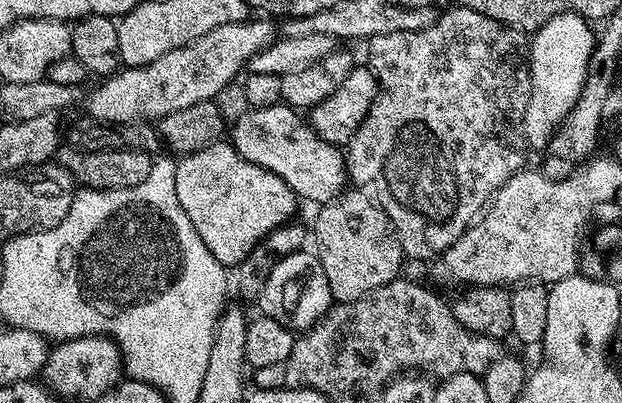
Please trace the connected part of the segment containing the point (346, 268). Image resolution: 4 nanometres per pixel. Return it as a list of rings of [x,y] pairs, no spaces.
[[[355,187],[345,188],[332,201],[323,202],[316,213],[314,252],[326,271],[333,302],[357,301],[370,295],[378,287],[401,276],[400,264],[406,261],[400,236],[394,223],[382,207]]]

